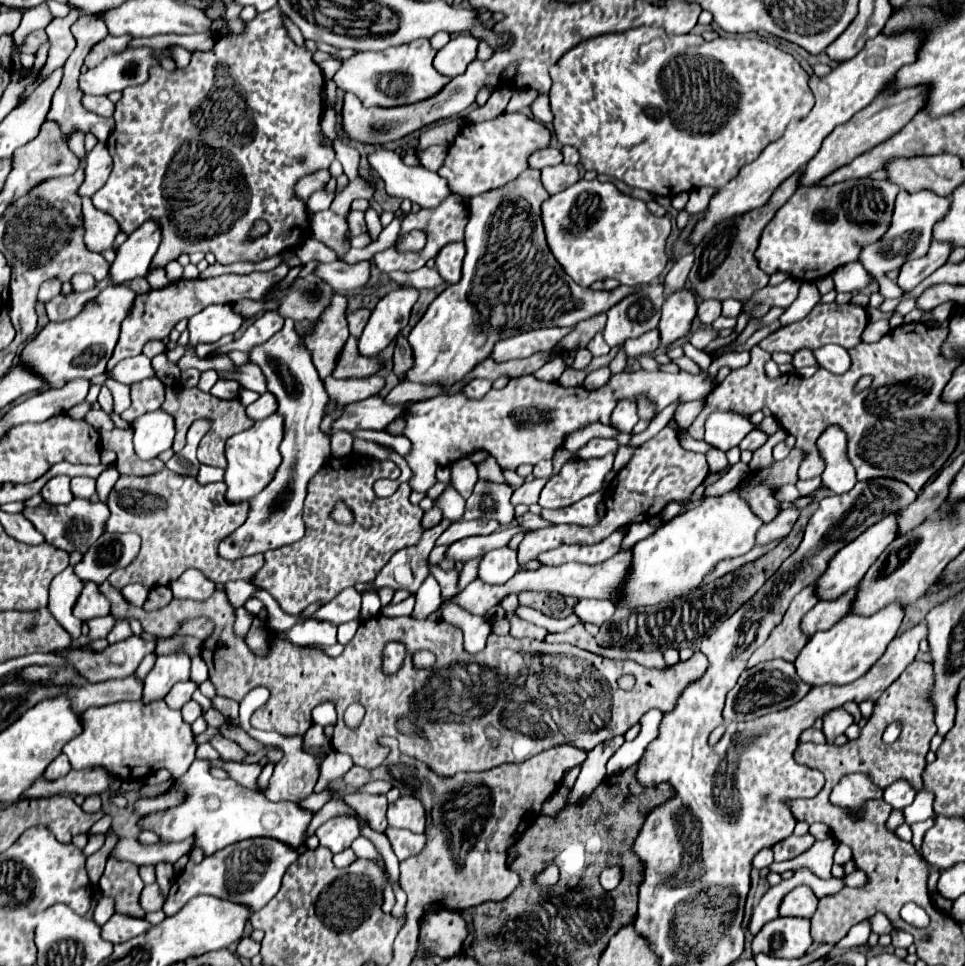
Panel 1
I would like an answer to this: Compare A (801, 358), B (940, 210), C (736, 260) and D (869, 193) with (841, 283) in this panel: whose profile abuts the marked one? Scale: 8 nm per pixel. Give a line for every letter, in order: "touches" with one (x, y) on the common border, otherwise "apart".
A: apart
B: touches (865, 269)
C: apart
D: touches (843, 266)

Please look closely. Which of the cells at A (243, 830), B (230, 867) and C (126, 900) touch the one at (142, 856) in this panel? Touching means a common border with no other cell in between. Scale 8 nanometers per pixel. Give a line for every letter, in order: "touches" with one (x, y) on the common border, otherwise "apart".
A: touches (184, 839)
B: touches (199, 862)
C: touches (125, 860)

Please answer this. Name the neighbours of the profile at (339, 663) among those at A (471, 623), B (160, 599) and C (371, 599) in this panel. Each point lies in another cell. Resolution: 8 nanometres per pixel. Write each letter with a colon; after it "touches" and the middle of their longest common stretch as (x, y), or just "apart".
A: touches (462, 637)
B: touches (164, 605)
C: touches (369, 618)

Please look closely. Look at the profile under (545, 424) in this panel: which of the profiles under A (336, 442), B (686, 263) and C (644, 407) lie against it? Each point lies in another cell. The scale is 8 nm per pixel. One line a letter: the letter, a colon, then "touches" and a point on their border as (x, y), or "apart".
A: touches (343, 430)
B: apart
C: touches (650, 398)

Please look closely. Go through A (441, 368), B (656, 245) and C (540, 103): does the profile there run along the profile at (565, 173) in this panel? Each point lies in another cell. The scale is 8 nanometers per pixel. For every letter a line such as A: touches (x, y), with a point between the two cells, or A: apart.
A: touches (543, 185)
B: touches (565, 188)
C: apart

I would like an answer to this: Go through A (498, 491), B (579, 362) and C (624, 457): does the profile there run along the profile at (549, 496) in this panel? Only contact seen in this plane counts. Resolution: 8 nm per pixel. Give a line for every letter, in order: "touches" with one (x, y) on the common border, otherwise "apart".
A: apart
B: apart
C: touches (613, 461)

